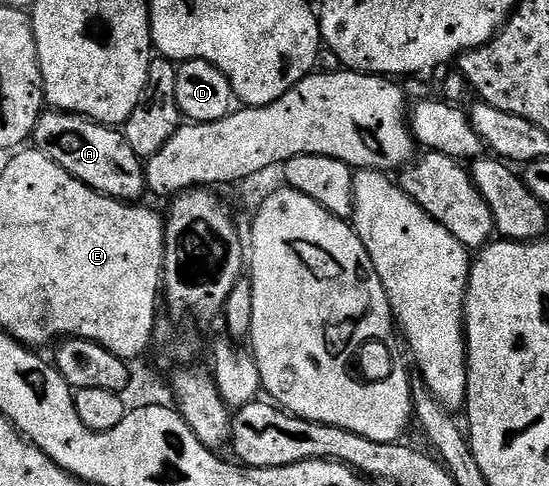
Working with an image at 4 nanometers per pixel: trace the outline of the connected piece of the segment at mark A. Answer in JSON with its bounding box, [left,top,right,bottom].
[32,111,147,203]

